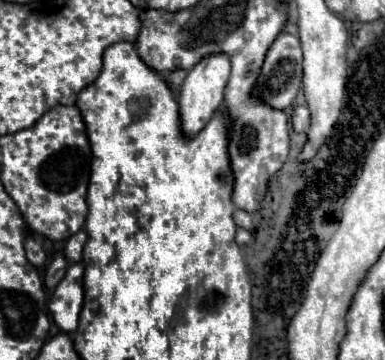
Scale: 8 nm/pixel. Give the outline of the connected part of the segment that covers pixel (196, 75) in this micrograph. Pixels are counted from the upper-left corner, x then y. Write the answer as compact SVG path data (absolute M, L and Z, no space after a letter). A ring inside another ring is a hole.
M213 55L207 57L205 61L197 63L185 77L181 91L179 91L179 121L181 121L181 131L187 139L193 139L209 121L211 117L219 111L223 103L223 89L229 79L229 59L225 55Z

